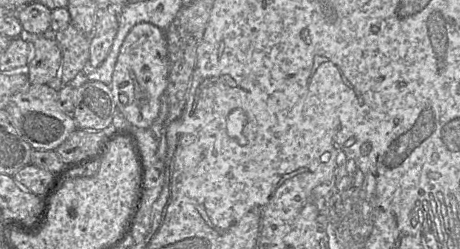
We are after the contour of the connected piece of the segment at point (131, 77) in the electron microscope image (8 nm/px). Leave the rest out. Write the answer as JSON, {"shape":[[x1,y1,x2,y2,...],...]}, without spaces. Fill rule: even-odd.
{"shape":[[141,22,127,34,115,63,110,89,117,111,134,127,150,128,157,117,167,87,168,53,165,33,157,26]]}

